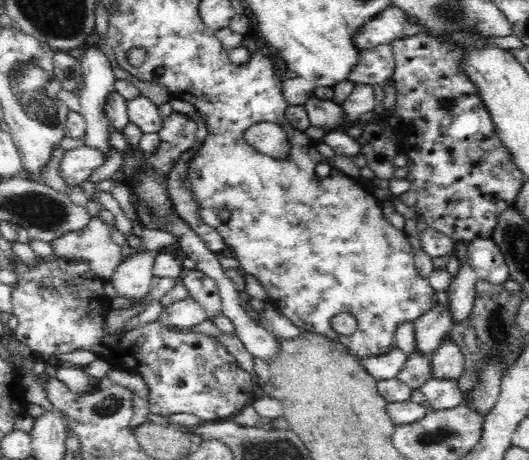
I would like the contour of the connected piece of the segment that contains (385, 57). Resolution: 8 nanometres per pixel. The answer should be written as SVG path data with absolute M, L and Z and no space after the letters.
M385 44L372 47L372 49L360 49L358 63L348 80L355 84L365 83L384 87L386 81L393 77L394 71L395 59L392 46Z

